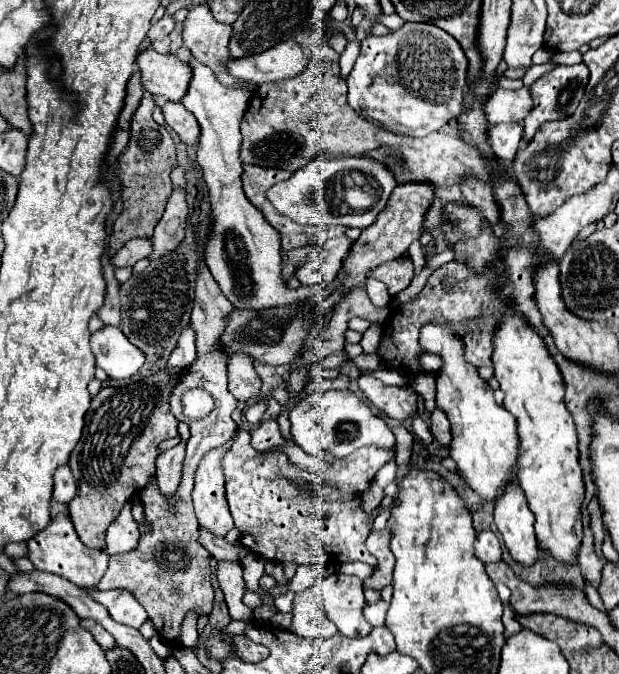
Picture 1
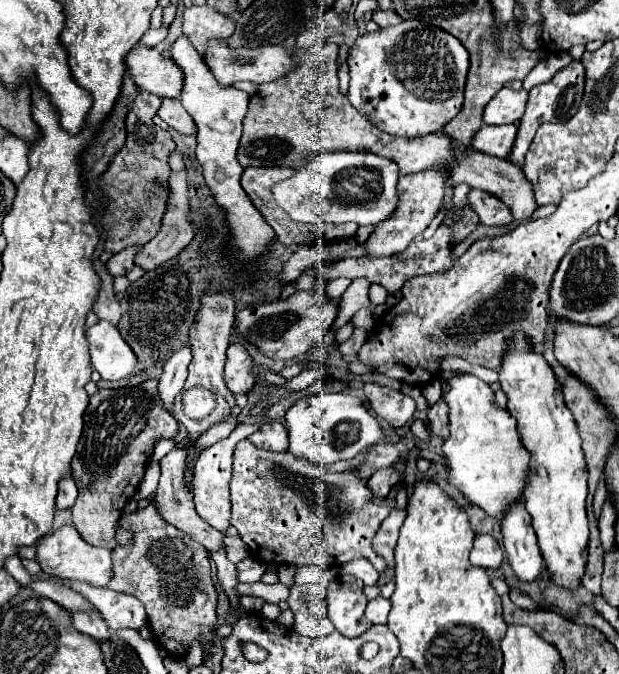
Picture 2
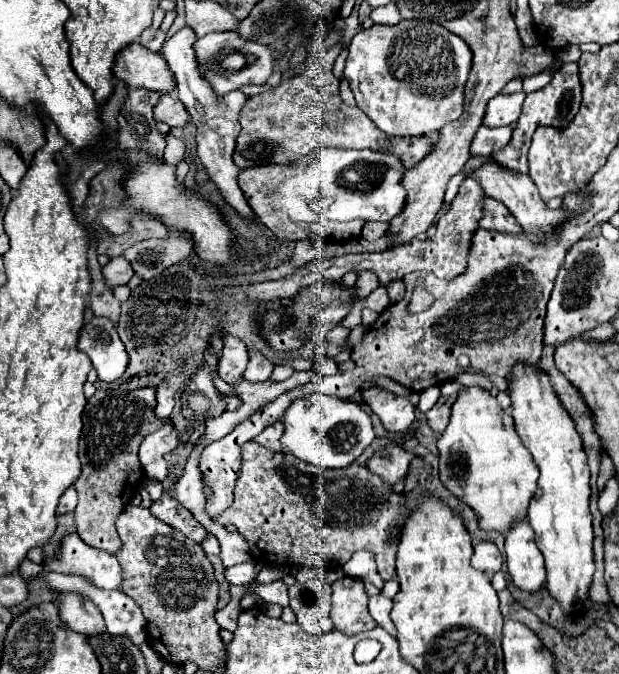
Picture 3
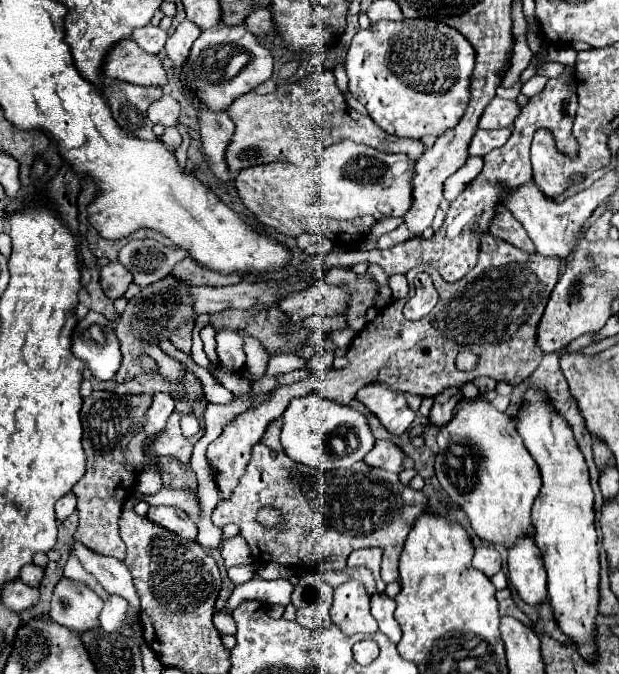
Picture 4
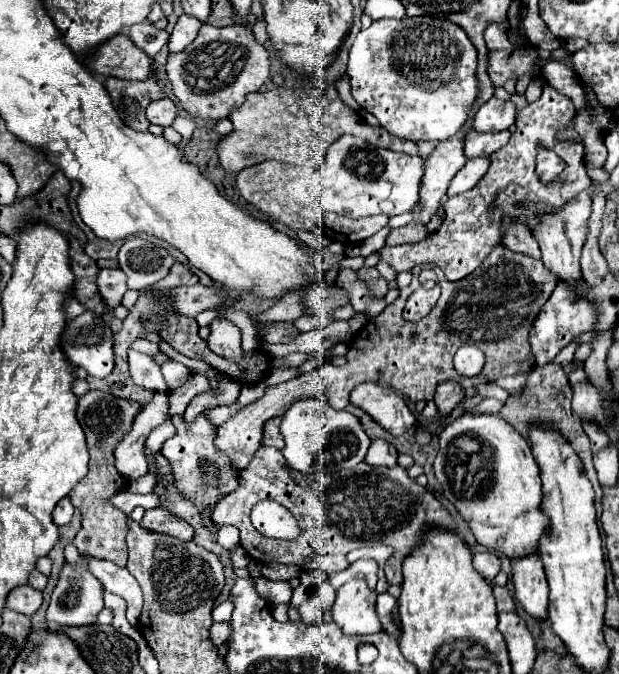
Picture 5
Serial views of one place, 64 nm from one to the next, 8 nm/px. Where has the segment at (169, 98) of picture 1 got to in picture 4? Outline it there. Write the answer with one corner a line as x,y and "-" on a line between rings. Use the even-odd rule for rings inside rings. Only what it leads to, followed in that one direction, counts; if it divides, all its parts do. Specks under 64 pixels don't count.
122,40
110,50
104,64
104,74
108,78
138,86
164,88
168,84
168,74
160,56
148,54
134,40

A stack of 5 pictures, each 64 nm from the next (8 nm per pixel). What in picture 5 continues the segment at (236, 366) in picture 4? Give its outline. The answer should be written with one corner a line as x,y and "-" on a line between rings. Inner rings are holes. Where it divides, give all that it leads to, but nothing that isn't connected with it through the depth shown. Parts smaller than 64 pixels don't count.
212,320
210,322
210,336
208,336
208,348
230,360
242,360
244,352
240,346
240,330
230,320

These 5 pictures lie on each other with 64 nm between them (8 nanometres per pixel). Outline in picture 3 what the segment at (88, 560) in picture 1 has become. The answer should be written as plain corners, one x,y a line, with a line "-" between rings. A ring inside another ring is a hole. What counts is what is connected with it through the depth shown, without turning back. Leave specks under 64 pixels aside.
76,532
60,538
54,556
44,558
44,566
50,572
90,578
98,588
104,590
118,590
122,580
118,560
110,552
84,544

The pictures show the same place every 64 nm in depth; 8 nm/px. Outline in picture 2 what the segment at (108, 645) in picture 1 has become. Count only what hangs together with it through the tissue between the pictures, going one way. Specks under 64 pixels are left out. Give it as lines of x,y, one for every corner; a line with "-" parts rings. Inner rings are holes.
74,612
72,618
74,618
74,628
84,634
90,634
96,642
110,640
112,634
110,634
106,622
100,620
100,616
96,612

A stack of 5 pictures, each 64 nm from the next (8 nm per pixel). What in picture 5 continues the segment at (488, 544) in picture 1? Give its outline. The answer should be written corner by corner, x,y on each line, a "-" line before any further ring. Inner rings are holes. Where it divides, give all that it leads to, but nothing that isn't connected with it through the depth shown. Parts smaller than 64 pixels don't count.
480,552
474,554
474,568
488,580
492,582
494,576
500,572
500,558
490,552

